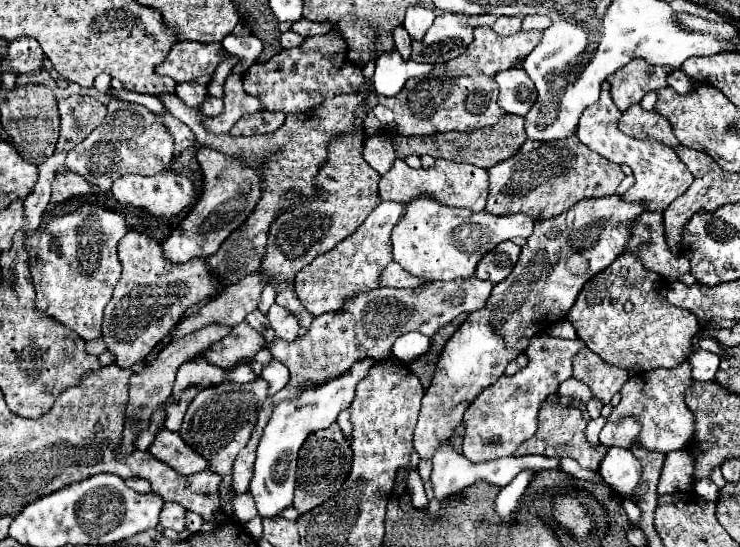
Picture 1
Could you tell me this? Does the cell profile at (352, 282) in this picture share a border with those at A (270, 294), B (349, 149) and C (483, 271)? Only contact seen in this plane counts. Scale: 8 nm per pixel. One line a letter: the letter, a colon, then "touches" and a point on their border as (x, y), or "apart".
A: apart
B: touches (325, 253)
C: apart

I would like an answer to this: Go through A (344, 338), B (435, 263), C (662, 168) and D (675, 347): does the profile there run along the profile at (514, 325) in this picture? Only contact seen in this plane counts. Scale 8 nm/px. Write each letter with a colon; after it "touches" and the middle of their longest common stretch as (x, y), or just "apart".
A: touches (484, 304)
B: touches (532, 231)
C: touches (634, 201)
D: touches (587, 281)

